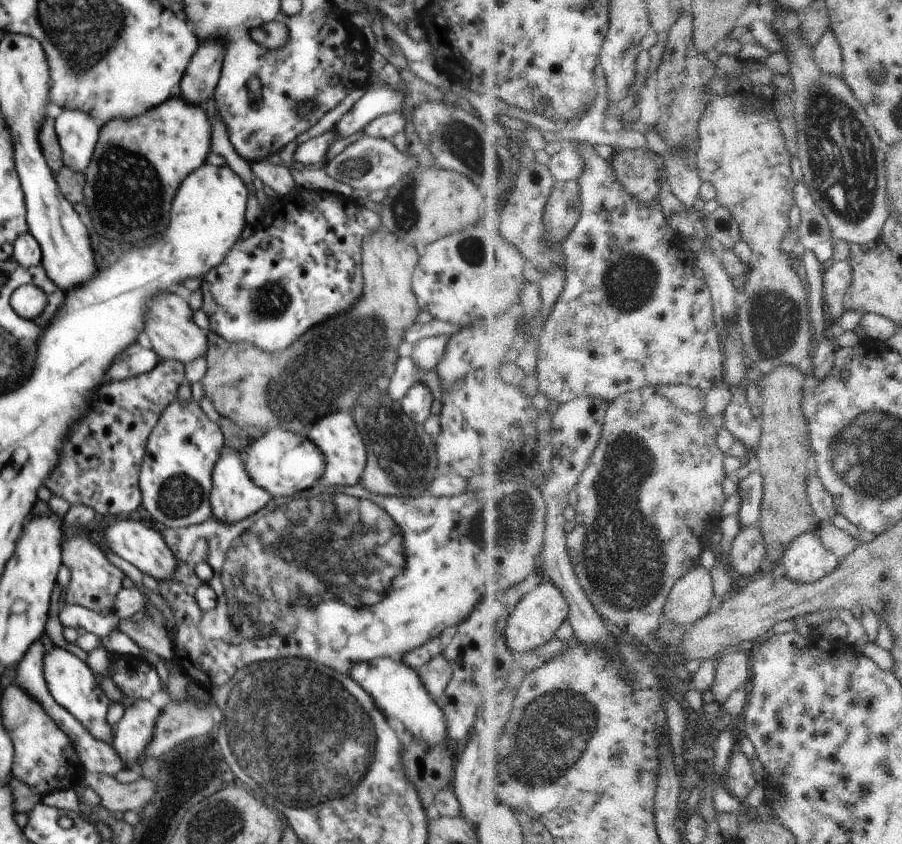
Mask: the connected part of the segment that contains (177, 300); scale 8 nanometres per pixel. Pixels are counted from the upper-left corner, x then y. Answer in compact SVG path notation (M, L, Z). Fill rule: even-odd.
M178 294L158 296L144 314L144 332L152 342L152 350L160 360L174 360L186 365L200 356L207 356L207 332L194 323L193 311Z

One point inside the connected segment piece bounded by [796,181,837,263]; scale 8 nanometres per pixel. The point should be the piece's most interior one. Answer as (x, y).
(817, 235)

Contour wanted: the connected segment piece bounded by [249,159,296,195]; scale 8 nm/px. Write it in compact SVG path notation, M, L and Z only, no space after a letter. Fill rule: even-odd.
M265 159L249 166L258 180L278 195L286 195L296 188L290 169L281 163L273 163L271 159Z

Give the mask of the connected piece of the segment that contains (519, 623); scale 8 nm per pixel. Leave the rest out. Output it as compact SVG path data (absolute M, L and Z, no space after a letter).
M547 579L522 599L513 599L512 618L507 631L507 642L510 649L519 656L542 649L552 640L563 625L570 619L570 602L562 588Z

